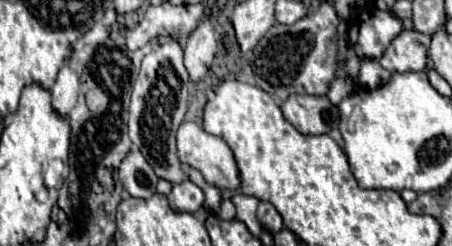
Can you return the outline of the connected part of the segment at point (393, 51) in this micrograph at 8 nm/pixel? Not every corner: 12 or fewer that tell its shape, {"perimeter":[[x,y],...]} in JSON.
{"perimeter":[[401,31],[377,61],[389,73],[425,71],[429,35]]}

